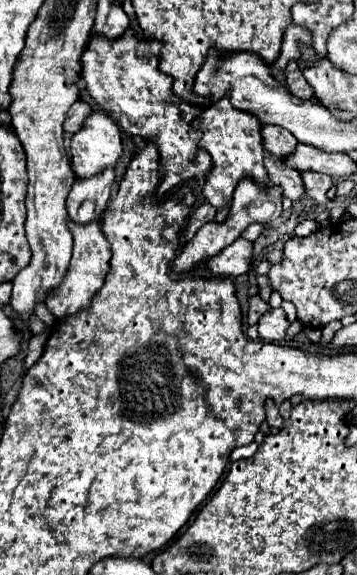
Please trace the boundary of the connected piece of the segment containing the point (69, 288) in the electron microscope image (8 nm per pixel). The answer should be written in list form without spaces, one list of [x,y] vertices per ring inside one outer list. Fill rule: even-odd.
[[[74,222],[68,224],[74,236],[74,252],[72,252],[72,260],[70,260],[70,268],[68,274],[64,278],[64,282],[50,294],[50,298],[46,300],[48,310],[54,314],[56,320],[62,320],[70,314],[76,314],[82,308],[88,308],[94,294],[104,286],[104,278],[108,274],[110,267],[110,246],[102,234],[100,222],[92,222],[88,226],[78,226]]]

